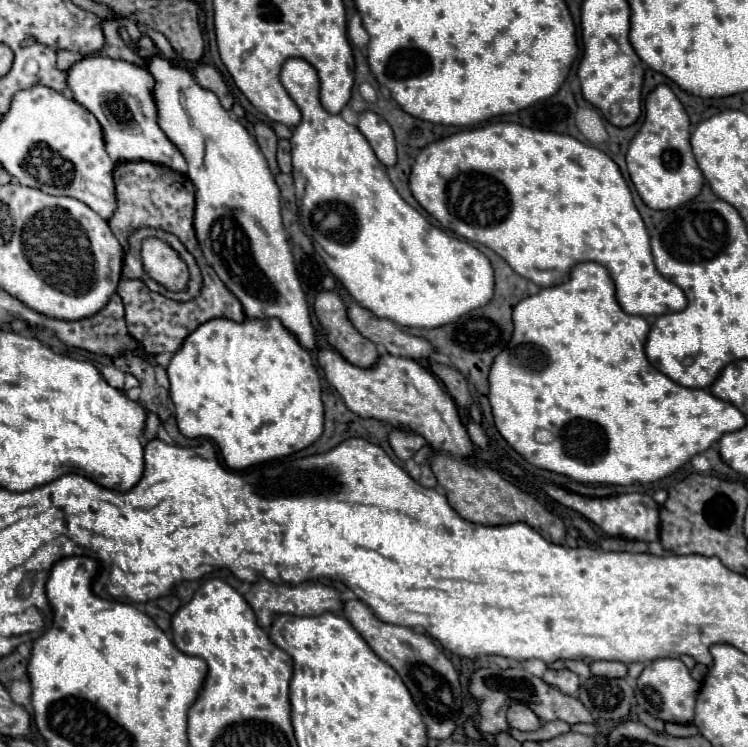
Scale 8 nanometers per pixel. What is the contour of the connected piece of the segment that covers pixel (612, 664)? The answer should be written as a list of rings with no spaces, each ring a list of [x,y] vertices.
[[[594,661],[590,669],[592,669],[592,675],[598,675],[598,677],[626,677],[628,675],[628,665],[620,661]]]

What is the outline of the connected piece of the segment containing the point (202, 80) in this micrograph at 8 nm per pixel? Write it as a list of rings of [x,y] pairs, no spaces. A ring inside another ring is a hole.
[[[198,65],[194,71],[194,77],[196,77],[200,87],[216,93],[216,97],[220,99],[224,109],[232,109],[232,103],[234,103],[232,95],[228,95],[228,87],[224,85],[220,73],[212,65]]]

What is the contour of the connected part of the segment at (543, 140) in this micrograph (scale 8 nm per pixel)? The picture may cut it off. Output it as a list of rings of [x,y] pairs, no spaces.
[[[488,123],[480,129],[472,129],[472,131],[460,131],[460,133],[454,133],[446,139],[440,139],[440,141],[434,141],[430,143],[428,147],[424,147],[420,151],[420,155],[416,157],[416,163],[412,165],[412,173],[410,173],[410,189],[412,189],[412,195],[414,199],[442,225],[446,227],[448,231],[468,239],[468,241],[474,241],[474,243],[482,243],[486,247],[490,247],[492,251],[496,251],[504,261],[508,261],[508,265],[512,265],[512,269],[522,275],[524,279],[530,279],[534,281],[538,287],[552,287],[552,285],[560,285],[560,281],[564,281],[570,273],[570,269],[582,261],[596,261],[600,265],[604,265],[614,283],[616,283],[616,297],[618,297],[618,303],[620,307],[630,313],[630,315],[640,315],[640,317],[652,317],[652,315],[664,315],[664,313],[674,313],[674,311],[682,311],[686,307],[686,295],[684,291],[664,279],[656,265],[654,265],[654,259],[652,259],[652,251],[650,251],[650,237],[648,237],[648,231],[644,227],[644,221],[638,213],[638,209],[634,207],[634,201],[632,201],[632,193],[618,169],[618,165],[600,149],[596,147],[590,147],[590,145],[584,145],[580,141],[576,141],[574,137],[570,135],[558,135],[558,133],[550,133],[550,131],[538,131],[538,129],[530,129],[530,127],[522,127],[518,123]]]

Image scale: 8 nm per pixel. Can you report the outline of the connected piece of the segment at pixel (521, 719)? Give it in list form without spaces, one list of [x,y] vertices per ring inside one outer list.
[[[514,703],[508,707],[508,725],[512,729],[520,729],[520,731],[536,731],[540,729],[540,719],[538,715],[528,709],[528,705],[524,703]]]

